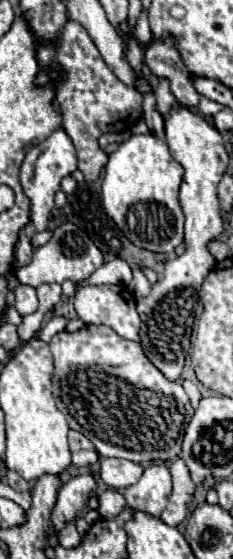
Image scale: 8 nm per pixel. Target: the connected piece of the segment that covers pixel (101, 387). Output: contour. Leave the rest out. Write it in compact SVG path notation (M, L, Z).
M85 326L77 332L59 332L49 342L55 374L53 374L53 396L57 408L63 412L71 430L87 436L101 458L125 458L137 464L173 460L181 452L185 424L191 420L195 410L189 404L189 396L179 382L171 382L151 366L143 354L139 342L119 338L109 326Z

